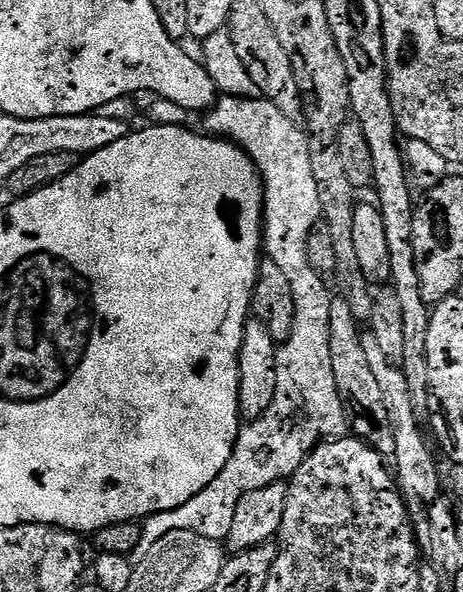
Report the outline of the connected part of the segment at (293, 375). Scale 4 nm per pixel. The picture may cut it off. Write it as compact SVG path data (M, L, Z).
M220 96L202 114L201 120L201 129L206 136L230 139L238 145L251 159L261 178L261 245L266 256L289 281L295 297L295 322L287 340L275 350L274 386L267 412L240 428L230 459L209 487L193 495L189 503L181 503L181 507L173 511L155 513L142 522L140 550L148 549L169 531L193 531L210 541L226 542L229 527L233 524L233 511L237 511L241 495L249 495L249 491L257 491L257 487L269 487L269 483L290 478L307 454L320 444L322 433L334 427L335 409L337 413L340 408L339 396L329 380L327 311L311 294L321 277L307 261L307 238L312 236L314 229L311 228L319 221L319 208L304 130L292 118L277 111L273 103L258 96Z

